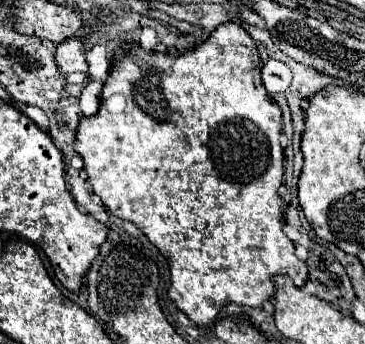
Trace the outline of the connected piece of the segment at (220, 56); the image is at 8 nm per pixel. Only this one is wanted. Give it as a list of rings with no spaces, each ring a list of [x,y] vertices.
[[[234,21],[222,23],[216,31],[210,33],[210,37],[202,45],[186,53],[180,53],[176,59],[174,55],[168,55],[164,51],[146,51],[138,43],[132,43],[128,49],[118,51],[114,55],[114,61],[110,63],[110,73],[102,87],[98,113],[92,117],[82,117],[78,121],[74,151],[84,161],[84,169],[88,173],[92,191],[102,199],[102,203],[114,217],[136,223],[144,231],[144,235],[150,239],[150,243],[154,243],[160,249],[160,253],[168,259],[168,265],[170,265],[168,297],[178,309],[182,309],[188,315],[188,319],[194,325],[206,327],[214,323],[220,309],[232,301],[240,305],[248,305],[248,307],[262,307],[262,303],[272,299],[274,295],[274,285],[270,279],[278,273],[288,275],[296,287],[302,287],[306,283],[308,267],[304,261],[300,261],[294,255],[294,243],[282,233],[284,215],[282,215],[282,197],[278,195],[278,187],[282,185],[284,151],[280,147],[280,131],[282,131],[282,113],[280,113],[280,107],[270,99],[270,95],[266,93],[262,85],[260,57],[258,57],[256,43],[242,29],[242,25]]]

